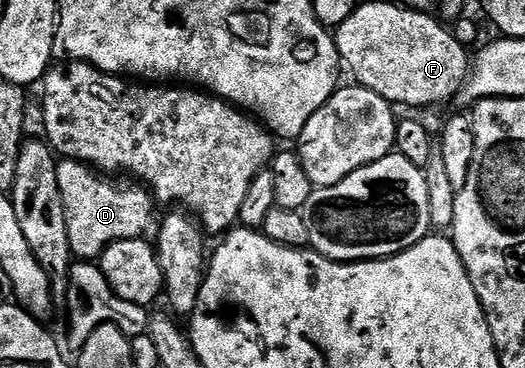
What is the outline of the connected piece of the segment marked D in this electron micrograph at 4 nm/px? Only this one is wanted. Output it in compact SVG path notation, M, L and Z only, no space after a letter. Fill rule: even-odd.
M62 158L57 171L66 211L67 237L70 238L72 254L78 260L96 260L115 241L139 239L146 234L145 230L153 219L155 200L144 186L116 187L88 163L81 163L78 159Z

